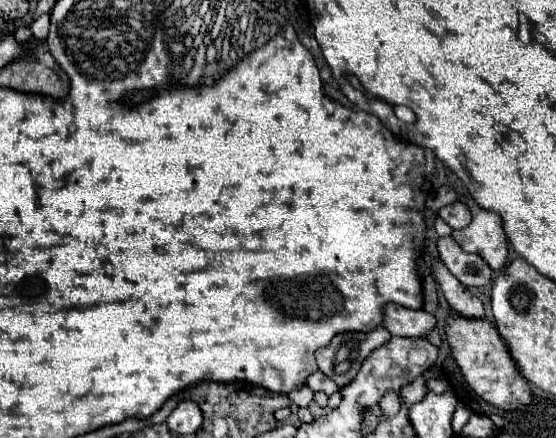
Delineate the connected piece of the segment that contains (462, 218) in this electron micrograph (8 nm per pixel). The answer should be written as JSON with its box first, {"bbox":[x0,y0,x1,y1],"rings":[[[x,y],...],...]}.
{"bbox":[438,202,470,228],"rings":[[[452,202],[444,208],[440,208],[438,212],[442,216],[442,220],[450,226],[450,228],[464,228],[470,224],[470,210],[462,204],[462,202]]]}

